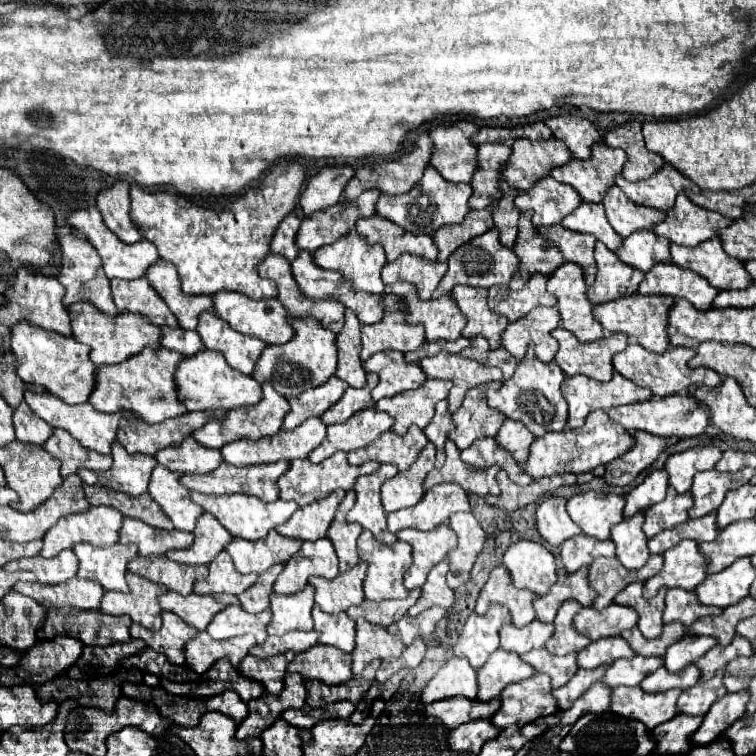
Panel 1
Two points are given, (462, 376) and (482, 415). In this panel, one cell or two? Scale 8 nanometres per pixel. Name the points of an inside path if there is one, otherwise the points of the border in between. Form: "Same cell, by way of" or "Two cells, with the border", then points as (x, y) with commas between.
Two cells, with the border (453, 414), (460, 408), (460, 405), (462, 405), (462, 403), (464, 402), (466, 393), (471, 388), (479, 387), (480, 385), (485, 384)

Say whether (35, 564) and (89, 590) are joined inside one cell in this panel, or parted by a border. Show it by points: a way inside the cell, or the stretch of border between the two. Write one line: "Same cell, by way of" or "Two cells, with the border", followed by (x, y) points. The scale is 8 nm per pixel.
Two cells, with the border (37, 582), (46, 585), (57, 585), (72, 580), (74, 577), (77, 576)

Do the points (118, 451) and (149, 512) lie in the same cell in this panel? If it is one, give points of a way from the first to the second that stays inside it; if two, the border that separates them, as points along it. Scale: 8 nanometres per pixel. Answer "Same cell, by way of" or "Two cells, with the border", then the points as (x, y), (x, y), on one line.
Two cells, with the border (107, 490), (127, 493), (132, 497), (139, 497), (140, 495), (143, 495), (144, 493), (148, 492)

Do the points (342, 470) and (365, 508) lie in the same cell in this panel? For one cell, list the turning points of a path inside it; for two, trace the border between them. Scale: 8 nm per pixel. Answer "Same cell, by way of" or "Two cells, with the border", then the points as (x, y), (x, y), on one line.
Two cells, with the border (354, 490), (354, 485), (357, 483), (357, 480), (359, 480), (360, 477), (375, 473), (381, 467), (381, 464)

